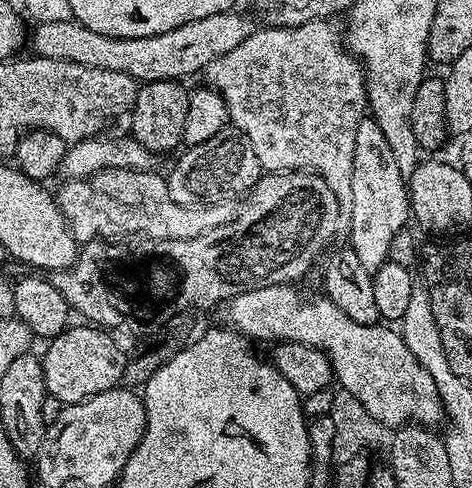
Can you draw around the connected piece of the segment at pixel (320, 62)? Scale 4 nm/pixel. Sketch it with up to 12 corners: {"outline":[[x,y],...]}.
{"outline":[[328,21],[211,60],[265,172],[351,204],[365,71]]}

